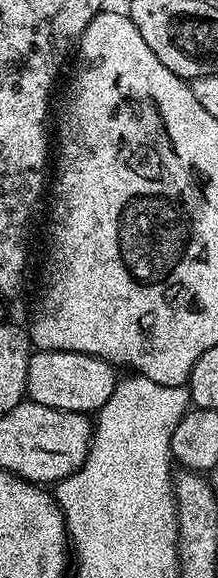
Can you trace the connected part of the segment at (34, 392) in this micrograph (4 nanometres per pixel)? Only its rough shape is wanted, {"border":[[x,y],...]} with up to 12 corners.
{"border":[[34,350],[28,402],[96,413],[115,393],[114,364]]}

